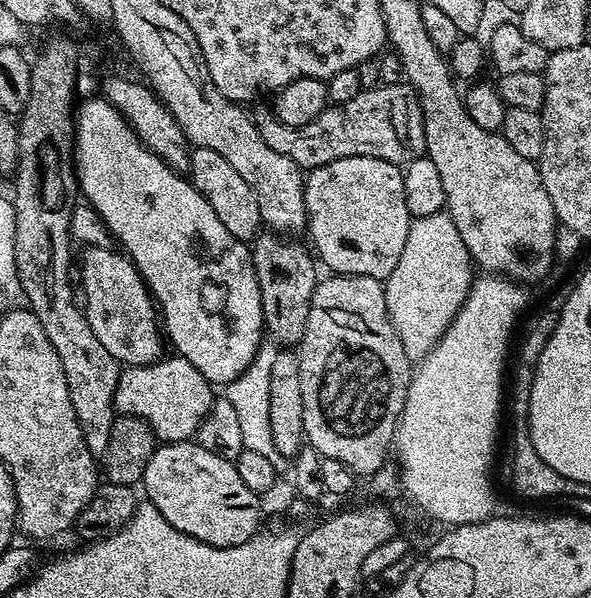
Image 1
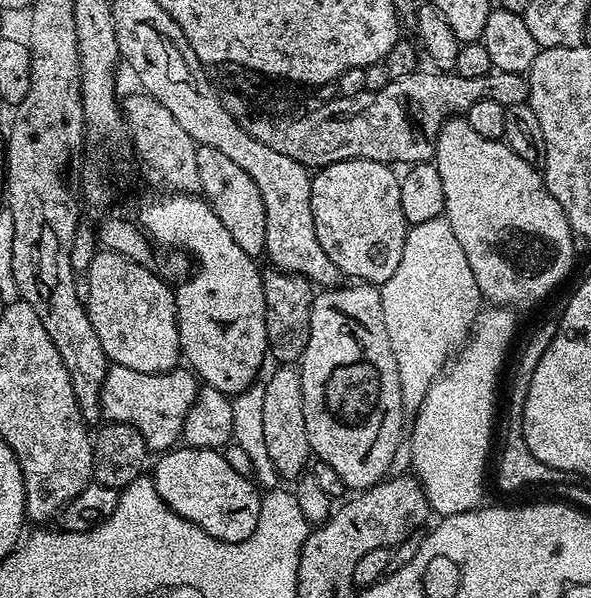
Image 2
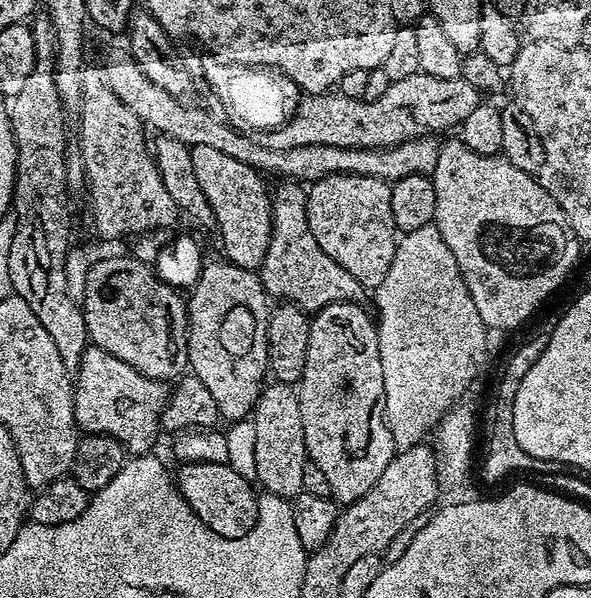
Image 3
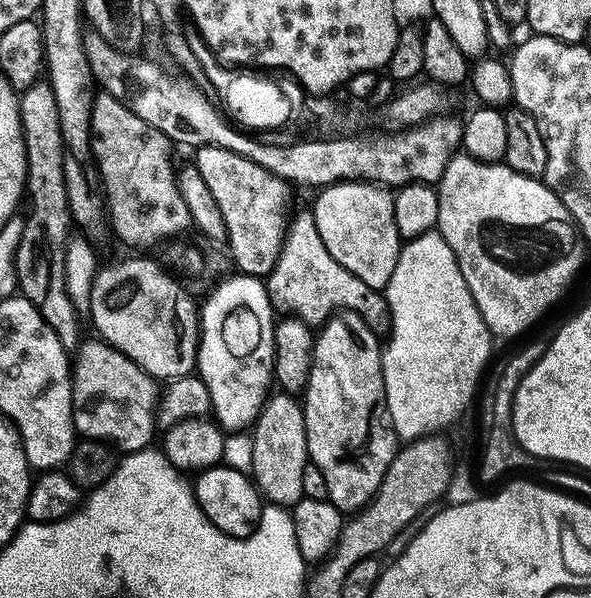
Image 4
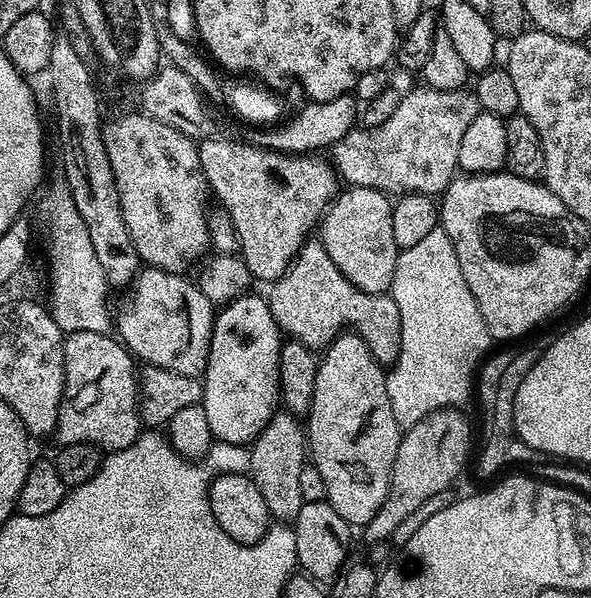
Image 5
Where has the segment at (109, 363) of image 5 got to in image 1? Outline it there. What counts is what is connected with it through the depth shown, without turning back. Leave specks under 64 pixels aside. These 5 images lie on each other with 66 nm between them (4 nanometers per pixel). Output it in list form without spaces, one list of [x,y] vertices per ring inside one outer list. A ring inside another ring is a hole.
[[[172,354],[161,358],[155,364],[137,364],[121,371],[118,378],[118,390],[114,402],[119,415],[133,416],[145,420],[153,430],[157,441],[177,444],[183,440],[192,440],[212,409],[214,399],[213,385],[186,358]]]

